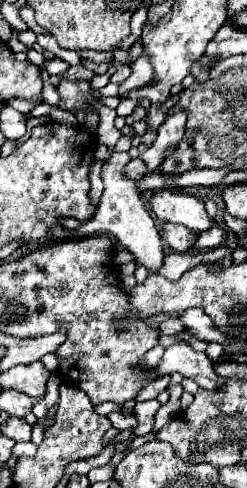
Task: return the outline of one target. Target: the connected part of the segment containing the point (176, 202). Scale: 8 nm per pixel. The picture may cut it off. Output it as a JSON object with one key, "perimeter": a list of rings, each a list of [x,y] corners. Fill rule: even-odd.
{"perimeter":[[[163,188],[151,198],[151,212],[163,222],[183,224],[195,232],[209,230],[213,222],[209,220],[203,200],[179,192],[177,188]]]}

